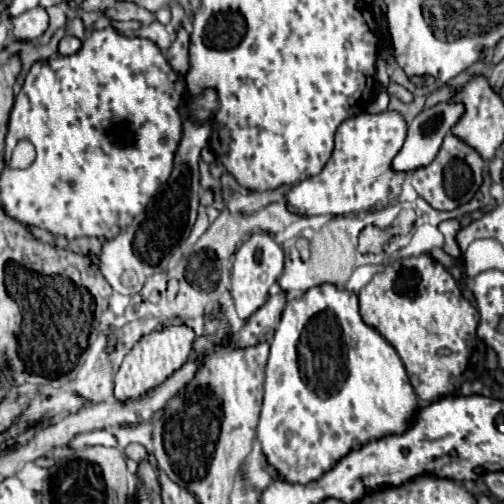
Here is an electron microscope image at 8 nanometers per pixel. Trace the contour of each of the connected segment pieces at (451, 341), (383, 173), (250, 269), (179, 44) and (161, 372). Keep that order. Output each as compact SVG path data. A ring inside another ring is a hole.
M424 253L416 257L404 257L386 265L384 271L374 275L372 281L360 291L360 313L362 319L398 351L408 379L424 405L438 401L440 397L460 393L460 385L466 381L464 373L468 371L470 359L478 345L476 327L480 323L480 315L476 307L462 297L452 275L436 259Z
M360 113L346 119L336 131L334 151L324 169L316 177L292 185L292 191L288 193L288 209L300 215L362 215L372 211L378 201L382 201L382 205L398 201L406 173L392 171L390 163L404 139L406 121L400 113Z
M252 233L234 253L232 267L232 299L236 303L236 311L240 319L248 319L258 307L262 307L268 299L268 287L282 275L284 269L284 251L274 241L272 233Z
M178 29L176 31L176 39L168 49L168 63L172 65L172 69L176 69L176 73L186 75L190 69L190 61L188 61L188 45L190 45L190 37L186 33L186 29Z
M166 325L160 331L144 335L132 351L124 357L116 377L114 377L114 397L118 401L130 401L146 395L150 389L164 383L176 369L180 369L192 353L194 331L186 325Z

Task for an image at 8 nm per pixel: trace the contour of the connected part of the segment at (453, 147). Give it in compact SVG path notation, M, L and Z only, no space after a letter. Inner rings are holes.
M446 135L444 143L436 155L436 159L422 169L416 169L412 173L412 185L416 189L416 193L426 199L434 209L440 211L452 211L458 205L468 203L474 193L478 191L478 187L482 185L482 171L484 171L484 161L482 157L468 147L464 141L460 141L454 135Z

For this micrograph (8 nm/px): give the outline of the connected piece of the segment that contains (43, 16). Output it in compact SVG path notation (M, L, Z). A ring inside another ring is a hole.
M36 7L36 9L30 9L30 11L14 17L12 25L14 25L12 33L14 33L16 41L32 43L40 35L44 35L44 31L48 29L48 13L42 7Z

